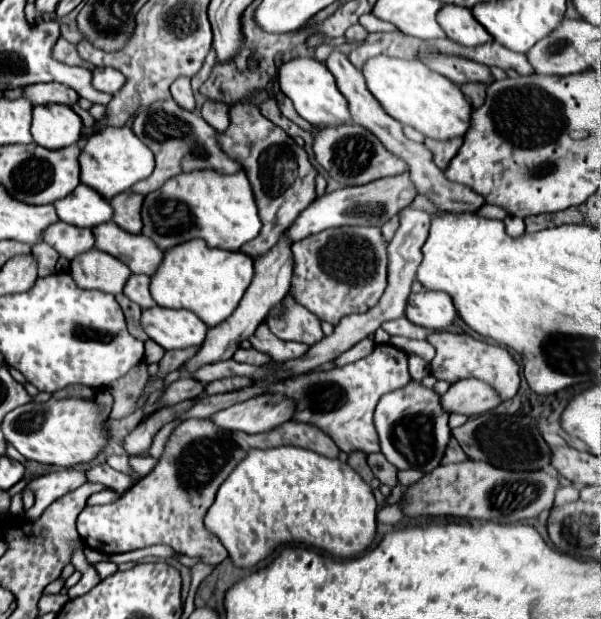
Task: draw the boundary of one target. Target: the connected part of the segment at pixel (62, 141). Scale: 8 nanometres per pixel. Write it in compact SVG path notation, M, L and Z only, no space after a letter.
M46 104L34 106L32 110L32 138L48 150L60 150L76 144L80 130L82 120L70 106Z

